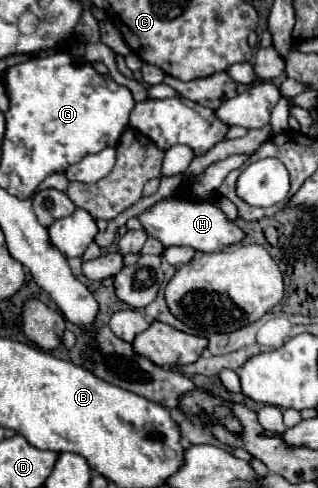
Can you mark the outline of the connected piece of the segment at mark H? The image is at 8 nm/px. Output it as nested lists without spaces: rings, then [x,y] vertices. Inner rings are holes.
[[[167,198],[147,208],[137,216],[137,220],[143,224],[145,232],[157,238],[163,246],[191,246],[201,252],[217,252],[243,238],[243,230],[229,222],[213,202],[183,202],[181,198]]]

